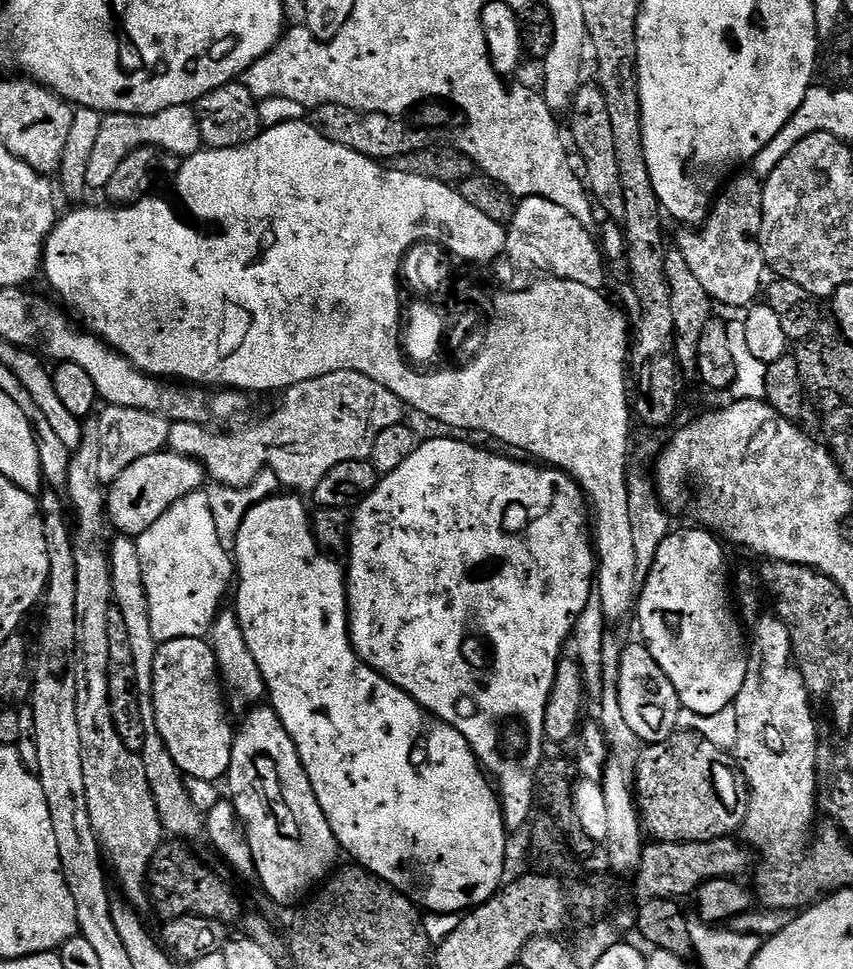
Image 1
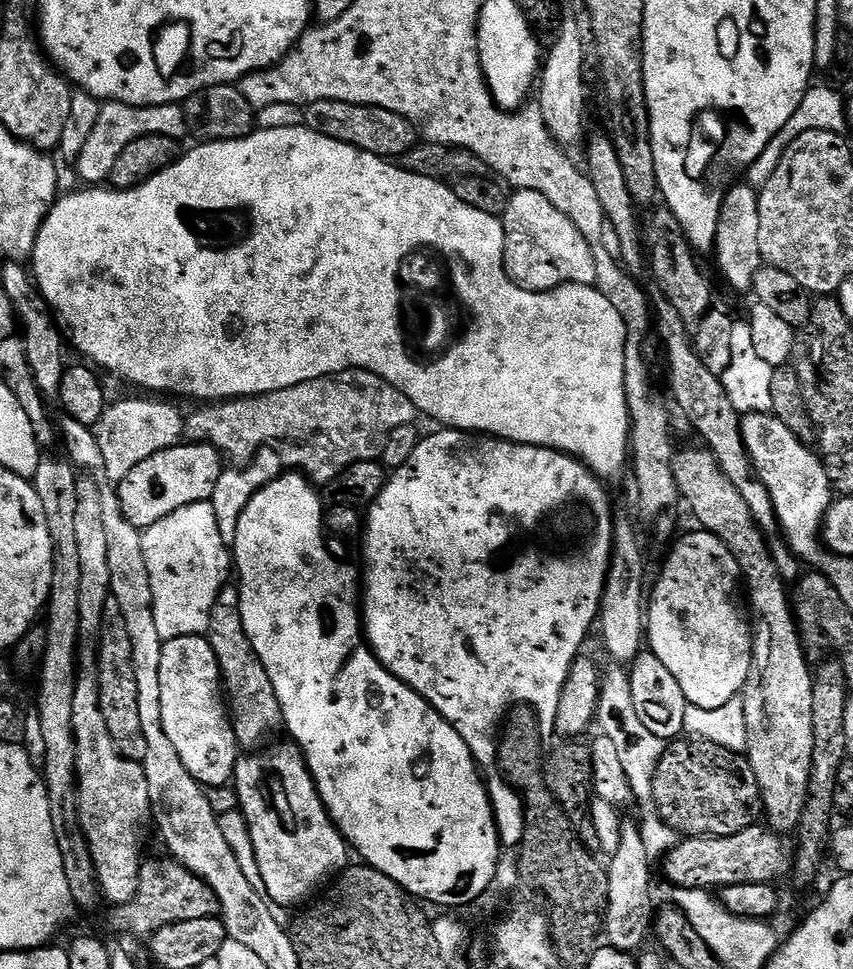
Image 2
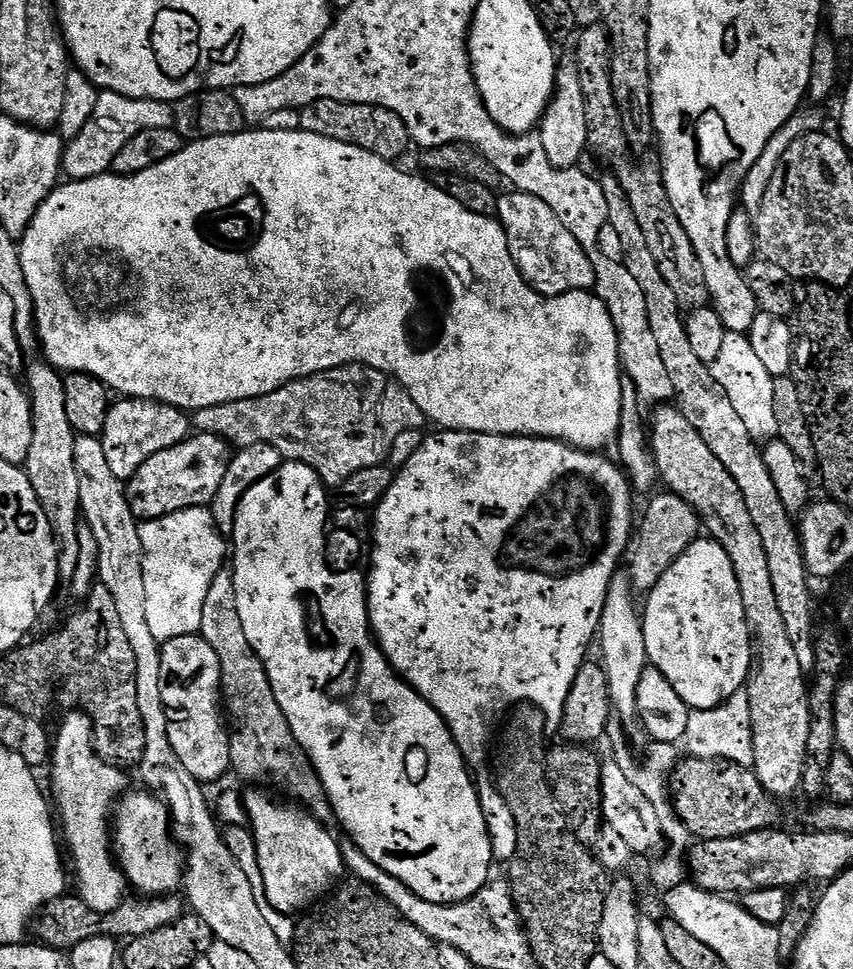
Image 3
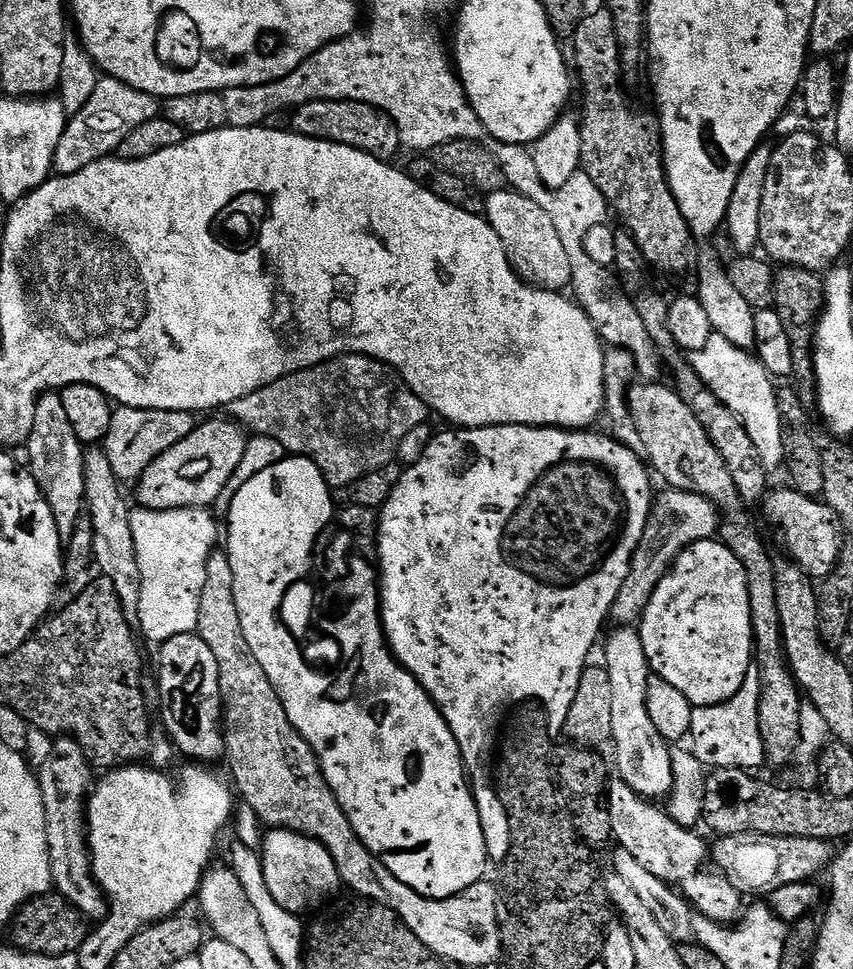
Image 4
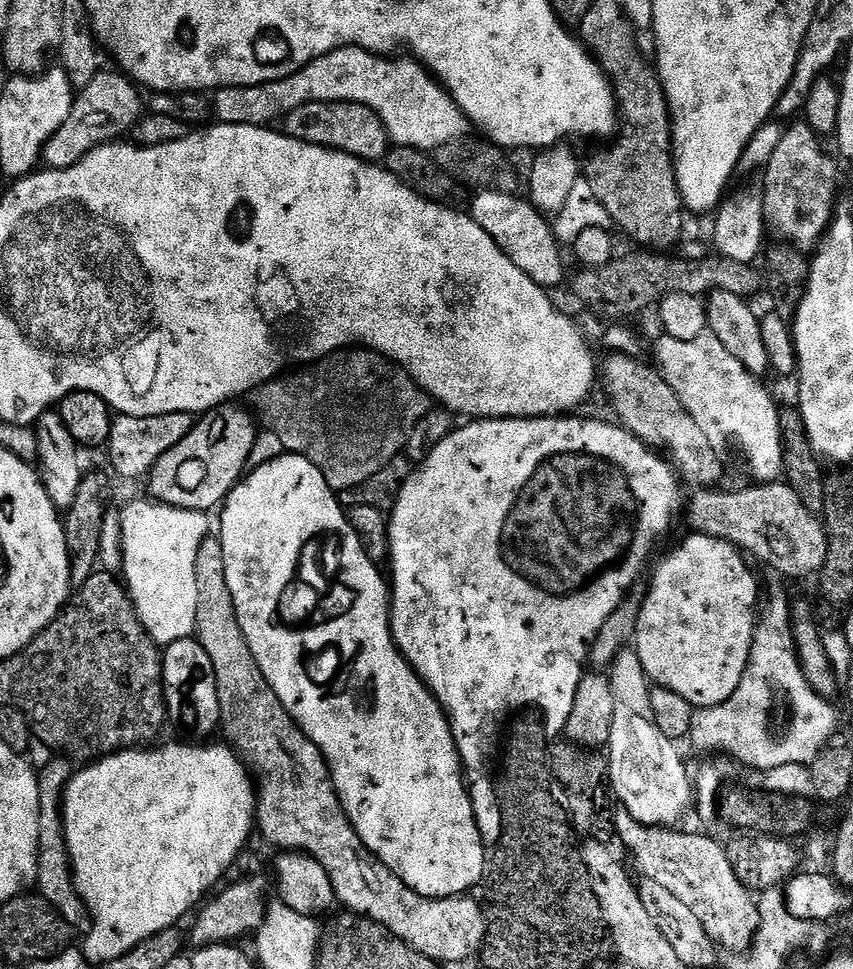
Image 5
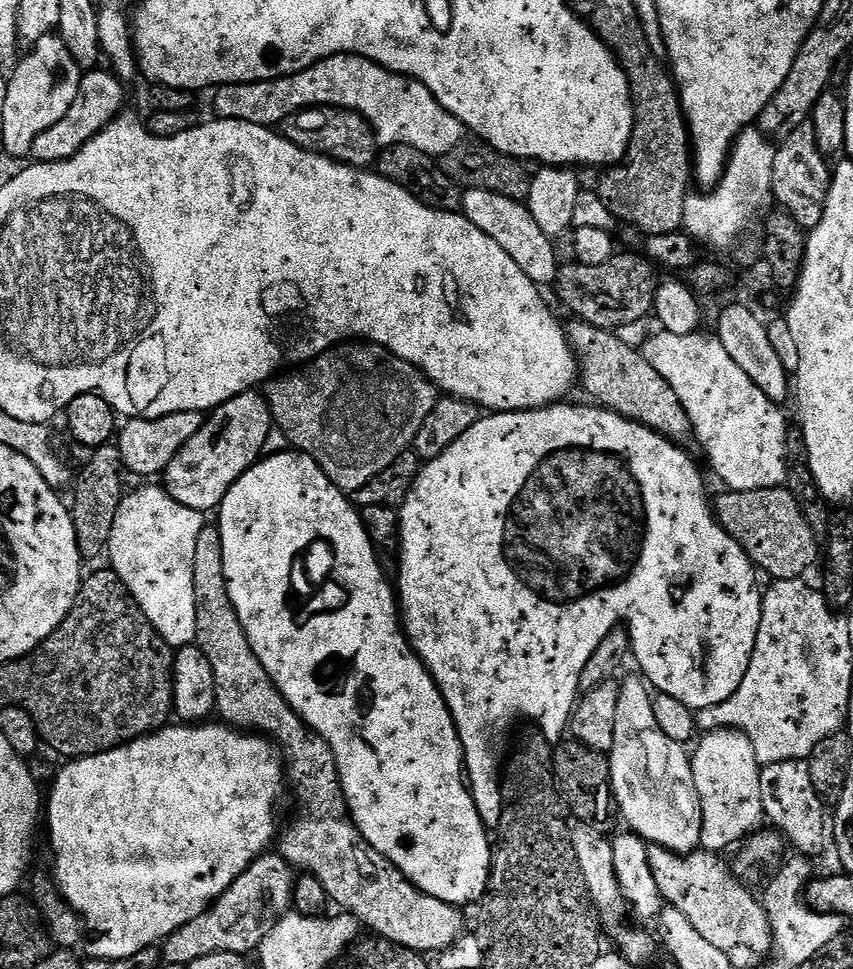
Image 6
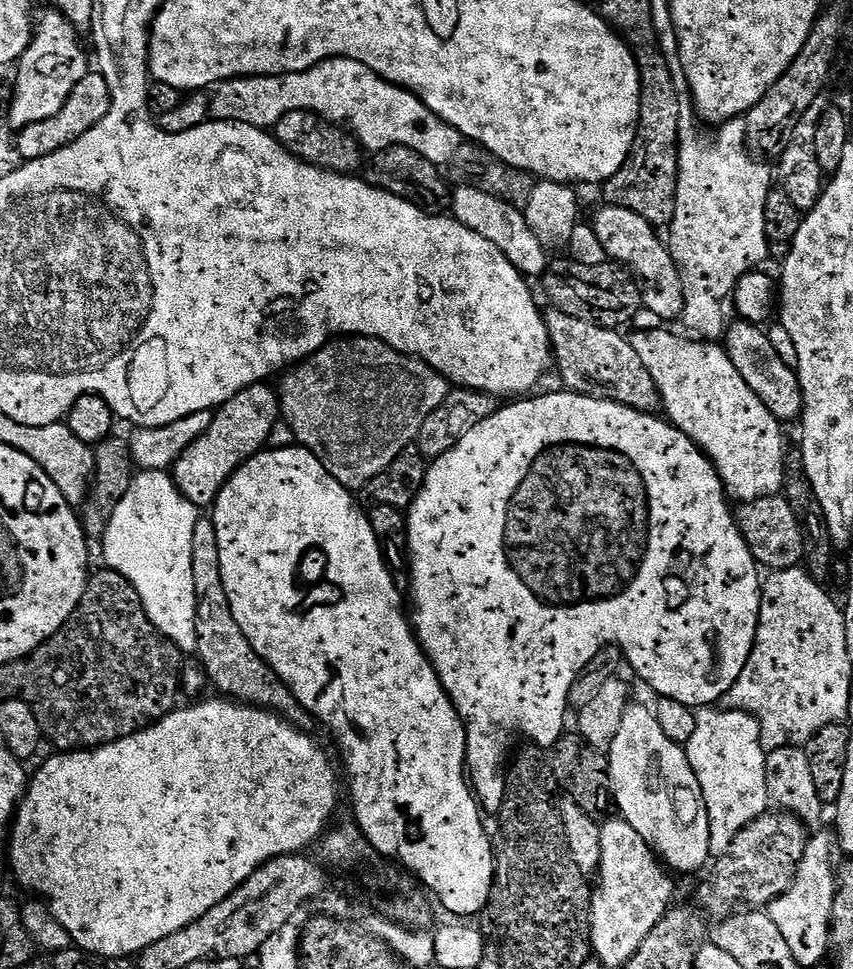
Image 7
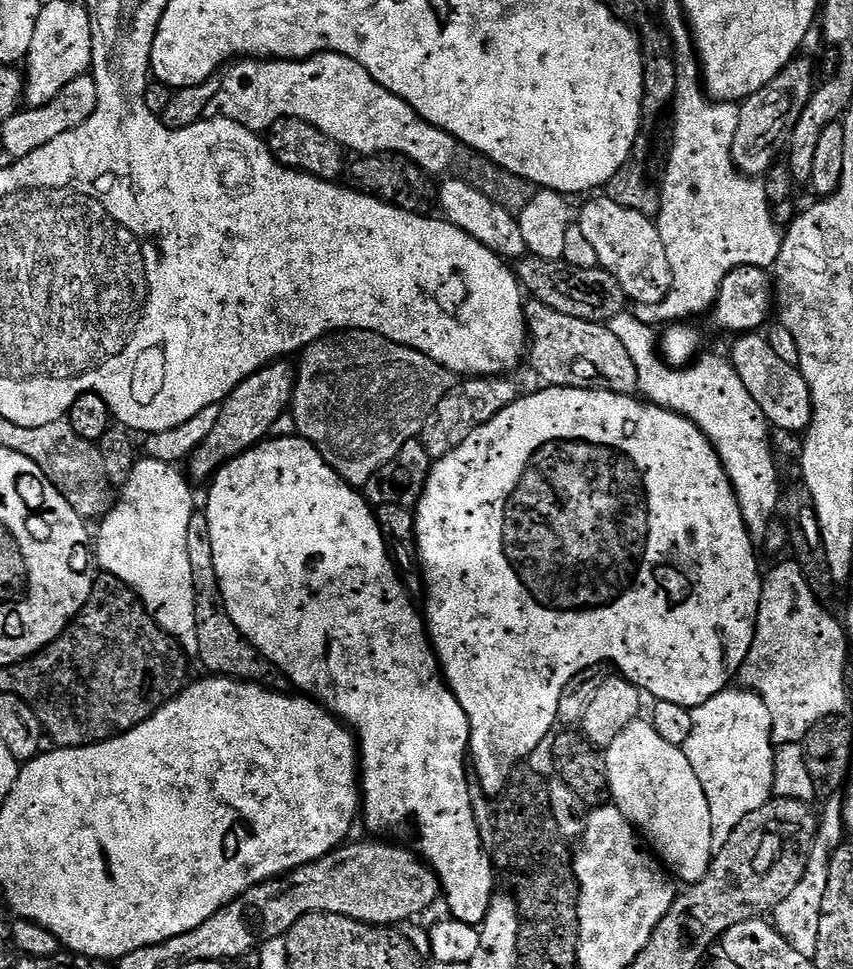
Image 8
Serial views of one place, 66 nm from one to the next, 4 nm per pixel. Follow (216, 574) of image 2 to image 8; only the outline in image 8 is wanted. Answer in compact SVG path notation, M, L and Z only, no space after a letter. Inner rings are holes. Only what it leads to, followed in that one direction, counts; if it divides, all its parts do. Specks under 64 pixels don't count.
M147 458L137 459L134 470L130 470L130 478L119 489L118 499L113 503L112 509L99 521L100 533L94 536L94 560L97 565L100 564L105 573L114 578L118 578L122 582L126 582L126 586L130 586L140 595L140 601L148 607L148 612L158 622L158 626L162 626L162 630L169 632L172 637L180 644L185 653L189 657L199 657L198 650L198 626L196 625L196 587L194 586L194 574L190 570L190 553L186 551L186 534L190 530L190 518L193 512L197 511L198 504L192 497L193 485L190 483L189 477L175 464L167 464L166 462L158 462L157 460L149 460Z

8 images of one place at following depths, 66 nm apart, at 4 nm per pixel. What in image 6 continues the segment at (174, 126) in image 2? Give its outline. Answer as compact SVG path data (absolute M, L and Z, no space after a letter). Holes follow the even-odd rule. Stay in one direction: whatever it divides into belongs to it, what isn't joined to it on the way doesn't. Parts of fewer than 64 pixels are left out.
M85 71L80 77L80 89L78 98L74 98L74 106L70 106L70 110L66 110L66 115L59 122L54 122L50 130L42 130L42 134L34 138L31 159L41 164L49 164L62 162L78 154L78 150L82 150L82 146L86 146L90 138L94 138L111 120L115 120L125 107L124 88L120 84L123 84L121 77L111 71Z

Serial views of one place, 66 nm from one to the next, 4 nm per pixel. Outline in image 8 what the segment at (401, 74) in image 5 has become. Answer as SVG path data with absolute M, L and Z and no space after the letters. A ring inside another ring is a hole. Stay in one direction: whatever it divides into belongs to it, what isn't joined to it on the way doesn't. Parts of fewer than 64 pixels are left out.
M323 52L309 60L274 60L271 58L244 58L227 69L228 77L220 80L218 94L210 102L209 117L225 116L228 120L246 126L257 134L272 128L282 118L298 118L313 124L324 134L334 138L346 150L352 148L360 156L395 154L414 161L429 174L444 172L453 167L458 141L446 130L426 122L408 103L386 90L358 62L337 52Z

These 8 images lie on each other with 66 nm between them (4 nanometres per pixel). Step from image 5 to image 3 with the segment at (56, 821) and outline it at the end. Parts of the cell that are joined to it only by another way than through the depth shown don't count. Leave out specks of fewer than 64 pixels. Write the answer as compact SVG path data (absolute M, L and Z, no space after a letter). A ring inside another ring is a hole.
M83 710L75 711L61 722L60 744L52 748L50 796L54 801L54 812L62 829L67 855L68 852L72 855L70 868L76 871L75 891L80 900L90 906L90 910L105 916L110 914L110 910L118 910L118 906L126 899L124 873L114 859L114 848L110 843L110 821L118 801L129 791L129 773L123 768L110 766L96 753L92 719Z

